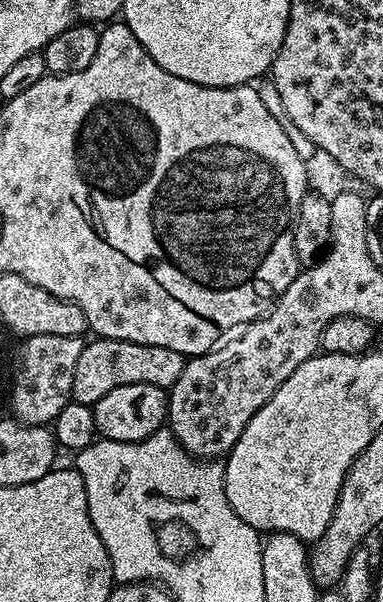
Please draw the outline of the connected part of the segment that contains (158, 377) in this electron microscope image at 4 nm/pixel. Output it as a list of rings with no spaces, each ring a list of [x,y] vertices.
[[[90,338],[86,340],[84,350],[80,350],[80,359],[76,362],[70,398],[73,403],[92,406],[100,402],[104,394],[116,390],[116,386],[151,384],[169,390],[176,378],[180,378],[186,362],[187,357],[176,350],[168,350],[168,346],[144,346],[127,340]]]

